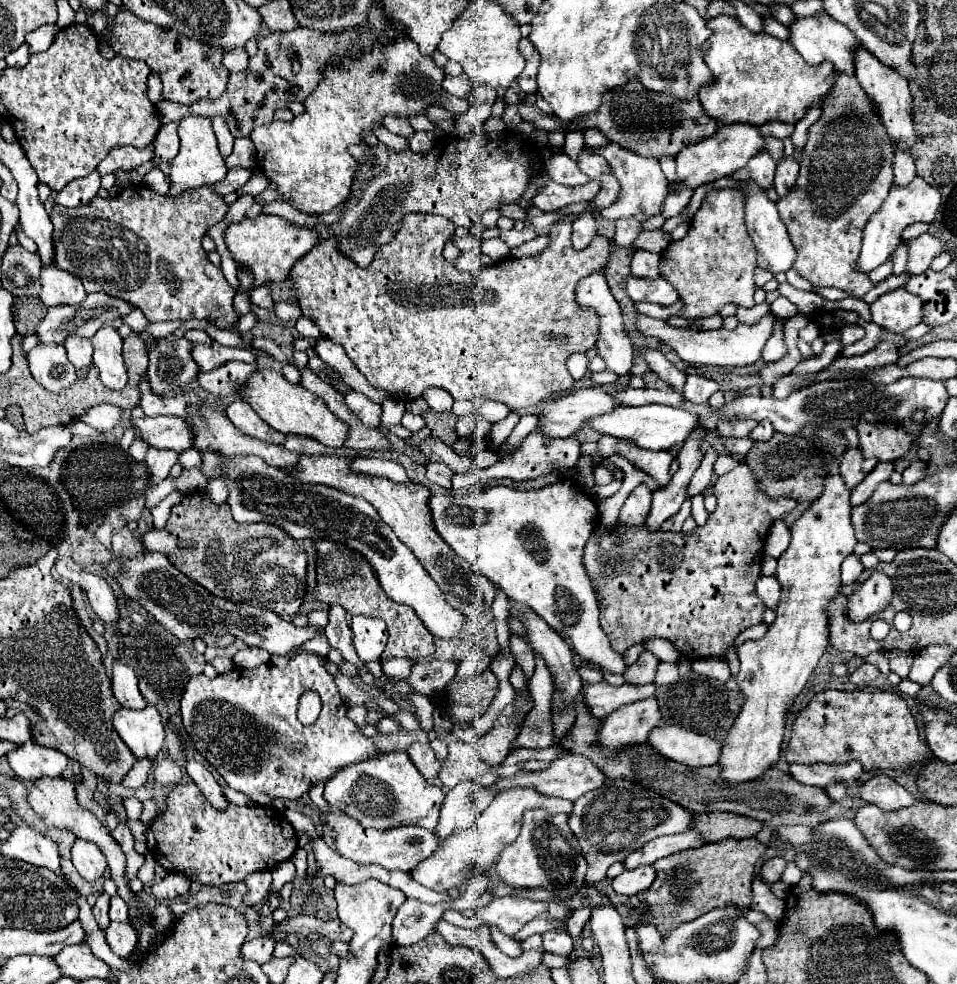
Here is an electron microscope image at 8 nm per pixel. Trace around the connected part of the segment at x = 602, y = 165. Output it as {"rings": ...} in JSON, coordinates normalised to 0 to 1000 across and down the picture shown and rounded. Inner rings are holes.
{"rings":[[[607,152],[607,159],[605,159],[605,165],[603,169],[615,179],[615,181],[626,181],[630,177],[638,177],[632,161],[628,159],[622,159],[622,157],[615,157],[615,152]]]}

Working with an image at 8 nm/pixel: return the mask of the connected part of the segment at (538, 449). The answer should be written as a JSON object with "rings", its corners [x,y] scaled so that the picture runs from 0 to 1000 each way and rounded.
{"rings":[[[561,435],[559,439],[555,439],[544,455],[540,457],[540,461],[536,461],[536,465],[530,465],[530,467],[521,467],[517,470],[515,474],[511,474],[507,478],[507,484],[505,486],[536,486],[536,488],[555,488],[555,486],[561,486],[561,484],[567,484],[572,482],[576,476],[584,474],[586,480],[592,478],[592,476],[599,476],[605,467],[605,449],[601,445],[574,445],[574,443],[567,443],[565,437]]]}

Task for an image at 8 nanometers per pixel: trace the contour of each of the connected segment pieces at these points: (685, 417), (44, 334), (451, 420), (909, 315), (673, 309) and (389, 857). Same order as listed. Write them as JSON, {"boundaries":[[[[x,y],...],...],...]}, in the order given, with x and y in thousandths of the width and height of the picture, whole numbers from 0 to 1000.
{"boundaries":[[[[676,411],[676,413],[645,413],[645,417],[630,421],[630,425],[618,425],[613,429],[615,435],[636,441],[643,445],[657,445],[670,455],[680,457],[699,457],[705,451],[716,449],[716,445],[722,441],[722,437],[732,431],[732,425],[726,421],[714,417],[714,415],[701,415],[691,411]]],[[[101,297],[101,299],[93,299],[87,309],[51,313],[47,323],[43,325],[41,333],[37,335],[37,339],[39,339],[43,350],[66,350],[70,339],[78,339],[78,341],[85,341],[85,343],[95,343],[103,335],[103,331],[110,331],[112,327],[118,327],[118,325],[126,323],[129,319],[133,319],[137,315],[139,315],[139,311],[135,307],[112,301],[110,297]]],[[[446,417],[442,419],[442,425],[450,437],[452,443],[457,443],[459,447],[463,447],[467,453],[473,453],[478,449],[478,439],[475,439],[475,429],[478,423],[473,419],[455,419],[455,417]]],[[[946,293],[931,295],[910,309],[912,327],[931,337],[944,337],[962,327],[964,305]]],[[[708,305],[705,309],[699,312],[674,307],[664,309],[664,312],[669,319],[675,319],[676,321],[691,325],[697,325],[701,321],[706,320],[714,311],[715,309],[712,305]]],[[[344,823],[338,833],[350,846],[350,864],[358,872],[369,874],[375,880],[396,878],[404,884],[429,886],[432,880],[436,880],[436,876],[448,872],[448,868],[452,868],[461,858],[452,846],[438,839],[413,839],[406,843],[390,843],[390,841],[379,841],[371,831],[365,831],[354,823]]]]}

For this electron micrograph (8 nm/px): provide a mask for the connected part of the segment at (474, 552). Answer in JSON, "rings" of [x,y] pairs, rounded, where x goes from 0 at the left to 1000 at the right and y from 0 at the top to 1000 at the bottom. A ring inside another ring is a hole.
{"rings":[[[592,488],[580,490],[565,498],[553,498],[553,500],[544,500],[530,494],[515,494],[509,498],[503,498],[496,506],[455,502],[450,504],[448,514],[450,514],[455,539],[461,543],[461,547],[465,547],[465,551],[475,559],[478,565],[490,571],[490,575],[496,581],[509,585],[532,608],[553,616],[580,642],[584,642],[588,648],[595,648],[595,654],[609,671],[622,673],[628,679],[643,685],[653,683],[651,667],[638,659],[634,644],[628,640],[622,600],[609,575],[609,557],[618,541],[626,533],[626,518],[613,500],[609,500],[603,492]]]}

